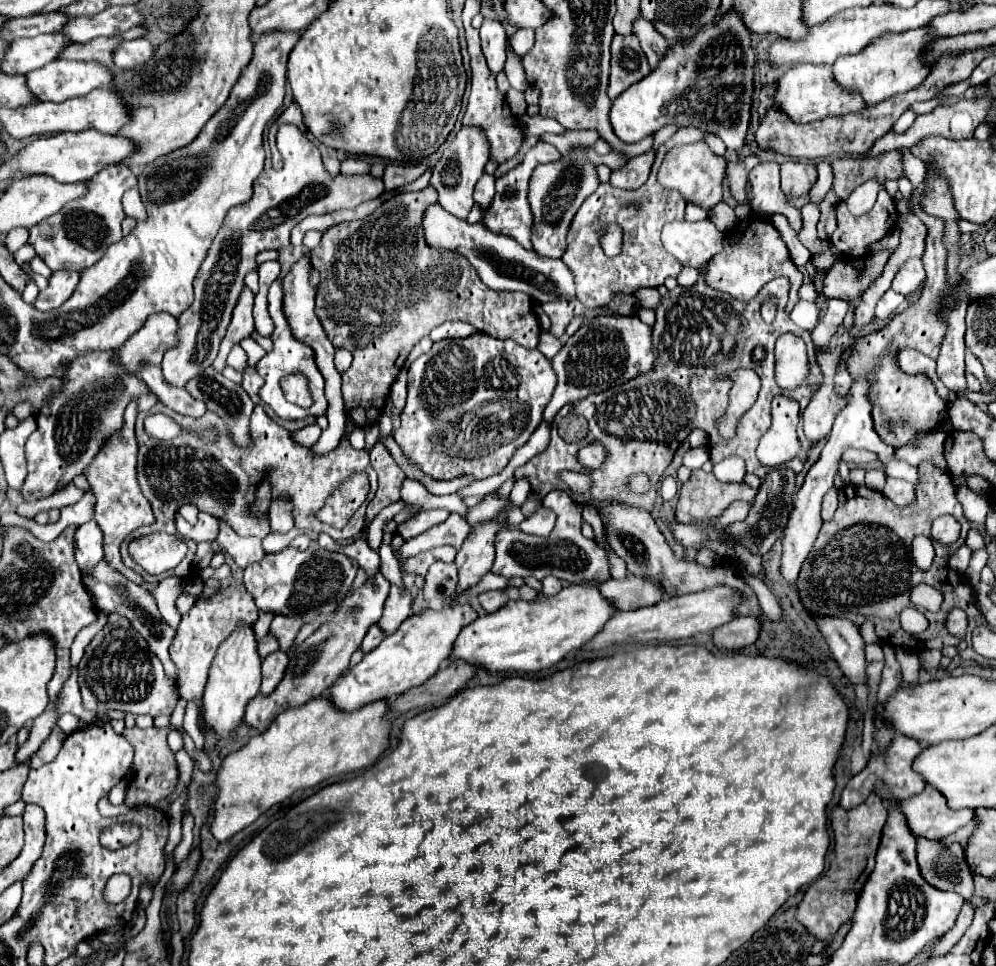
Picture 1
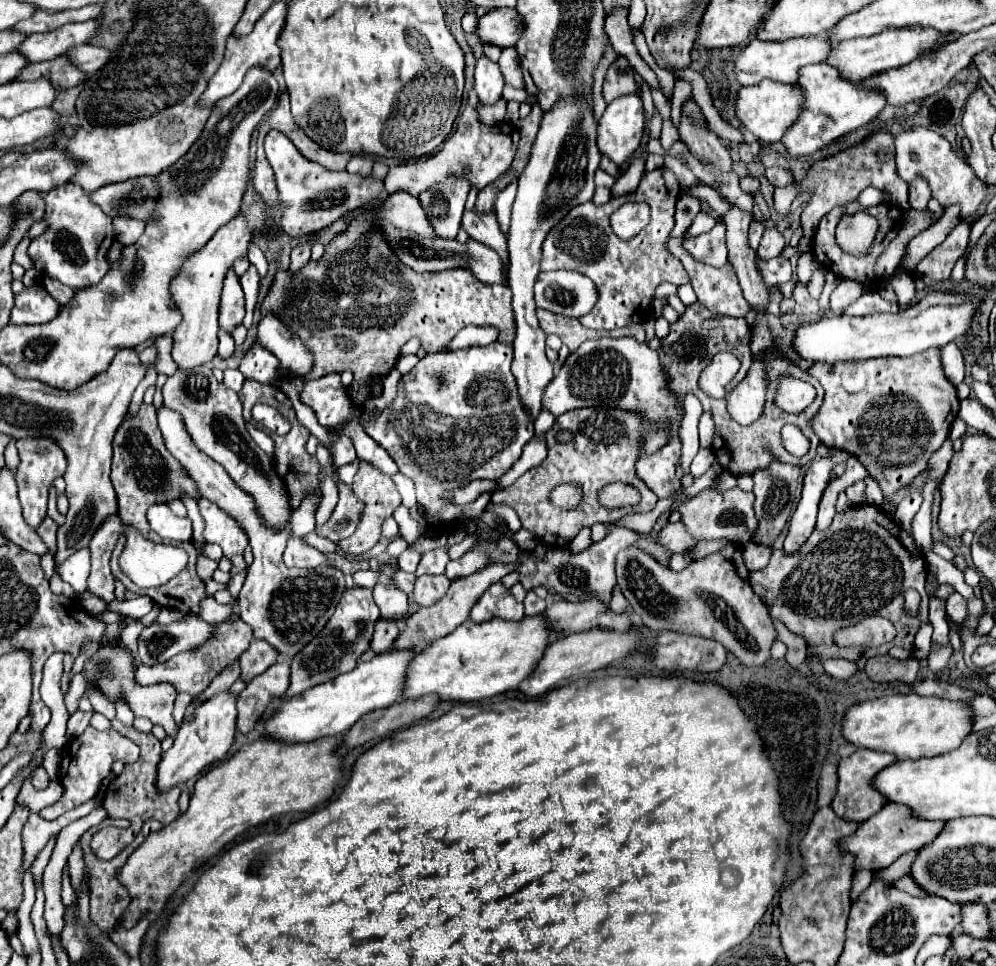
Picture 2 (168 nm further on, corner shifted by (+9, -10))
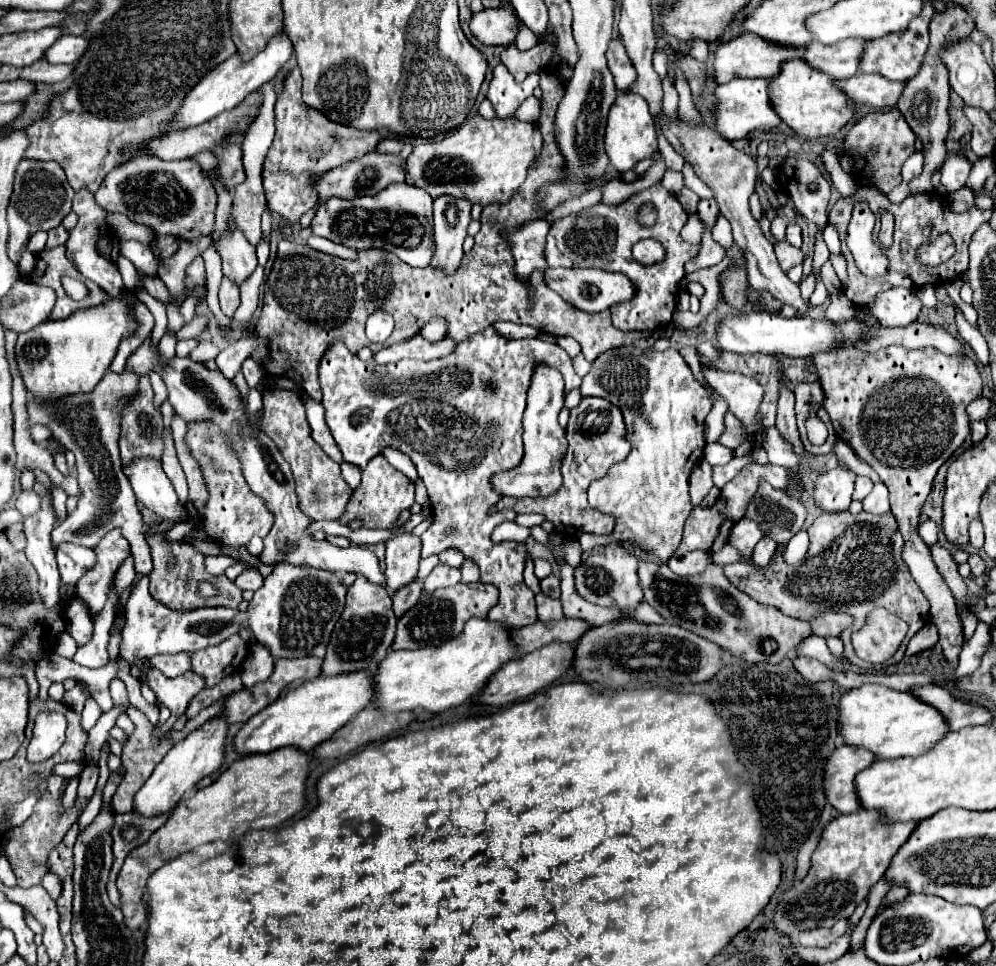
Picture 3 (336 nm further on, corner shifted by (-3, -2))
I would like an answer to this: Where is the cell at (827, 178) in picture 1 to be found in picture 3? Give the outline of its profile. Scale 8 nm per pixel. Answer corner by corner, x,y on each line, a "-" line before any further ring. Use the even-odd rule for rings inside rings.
790,224
786,230
786,240
798,248
802,245
802,231
798,225

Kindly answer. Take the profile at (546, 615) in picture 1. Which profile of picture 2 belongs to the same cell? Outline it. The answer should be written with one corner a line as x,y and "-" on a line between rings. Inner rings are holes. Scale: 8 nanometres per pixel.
526,616
520,622
496,618
484,624
466,620
452,634
432,642
414,656
406,670
402,700
436,694
442,702
474,702
518,688
520,682
532,674
532,668
536,668
544,648
550,644
550,636
552,630
544,616

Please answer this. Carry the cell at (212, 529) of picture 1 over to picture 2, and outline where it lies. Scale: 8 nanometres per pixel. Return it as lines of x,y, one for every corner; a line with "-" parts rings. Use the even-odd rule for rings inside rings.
166,504
150,506
146,512
146,518
150,528
166,540
178,540
178,542
192,540
192,522
188,518
174,516

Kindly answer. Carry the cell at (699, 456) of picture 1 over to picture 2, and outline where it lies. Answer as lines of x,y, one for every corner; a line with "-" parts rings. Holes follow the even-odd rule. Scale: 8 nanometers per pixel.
700,450
696,454
696,458
692,460
692,466
690,466
690,472
694,476
702,476
714,462
714,452
712,450

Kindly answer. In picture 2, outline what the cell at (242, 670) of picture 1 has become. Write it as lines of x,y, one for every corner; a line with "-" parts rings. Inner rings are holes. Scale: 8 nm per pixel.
220,692
214,698
206,700
196,708
194,718
180,724
180,730
174,738
174,746
162,754
156,772
158,792
168,792
174,786
182,786
190,778
198,776
206,766
210,768
216,762
222,762
234,742
236,732
236,696
230,692

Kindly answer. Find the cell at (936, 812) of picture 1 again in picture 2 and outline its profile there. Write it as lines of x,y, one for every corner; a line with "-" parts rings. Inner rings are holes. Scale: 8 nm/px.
888,802
888,804
884,804
884,808
880,812
876,812
874,816
870,816
864,822
860,822
852,836
844,836
844,840
838,840
838,848
842,854
854,856
854,866
852,866
854,872
858,872
858,870
876,872
876,870
890,866
904,852
918,850
924,844
932,842
940,834
942,828
944,828
944,822
940,822
940,820
932,822
932,820
912,818
910,810
904,804

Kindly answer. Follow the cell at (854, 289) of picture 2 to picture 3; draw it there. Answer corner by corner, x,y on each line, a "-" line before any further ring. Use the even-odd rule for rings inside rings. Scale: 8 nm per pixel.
830,256
830,262
832,262
838,278
846,284
848,282
848,274
846,274
846,260
844,260
844,256

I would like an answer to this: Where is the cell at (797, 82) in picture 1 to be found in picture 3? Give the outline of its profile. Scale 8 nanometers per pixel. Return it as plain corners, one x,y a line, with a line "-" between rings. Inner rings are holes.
736,78
736,80
730,80
728,84
720,84
716,88
716,98
718,98
718,104
716,104
716,114
718,114
716,130
724,138
740,140
752,130
780,126
782,118
772,108
768,88
770,88
770,80
764,80
764,78

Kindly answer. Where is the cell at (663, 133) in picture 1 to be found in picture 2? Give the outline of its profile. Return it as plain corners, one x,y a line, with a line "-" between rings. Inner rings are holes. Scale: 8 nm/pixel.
677,80
674,85
673,98
671,101
671,120
674,126
678,126
681,116
681,105
692,96
691,85
683,80

